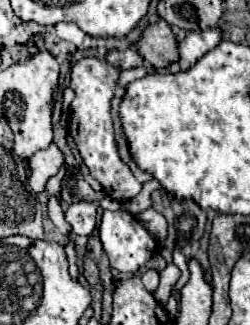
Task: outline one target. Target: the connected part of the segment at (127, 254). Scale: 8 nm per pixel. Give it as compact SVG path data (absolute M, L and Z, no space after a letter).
M121 209L103 213L99 237L111 267L121 273L137 271L157 251L153 235L149 235L131 213Z

